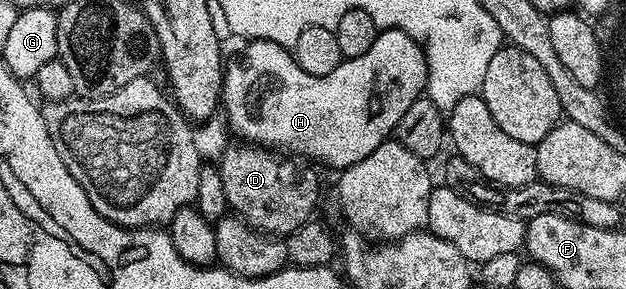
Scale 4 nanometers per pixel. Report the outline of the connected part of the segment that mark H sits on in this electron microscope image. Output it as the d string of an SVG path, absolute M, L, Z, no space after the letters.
M379 30L368 53L342 59L326 75L304 73L293 54L279 43L267 39L251 39L245 46L231 63L229 60L225 64L222 73L220 107L226 110L224 123L229 134L239 135L242 138L239 140L262 149L279 147L282 150L279 152L315 164L327 163L330 167L345 169L356 165L356 161L364 161L364 157L368 157L372 149L387 142L397 132L400 117L404 117L408 105L423 98L426 90L426 54L422 52L421 45L403 31Z

